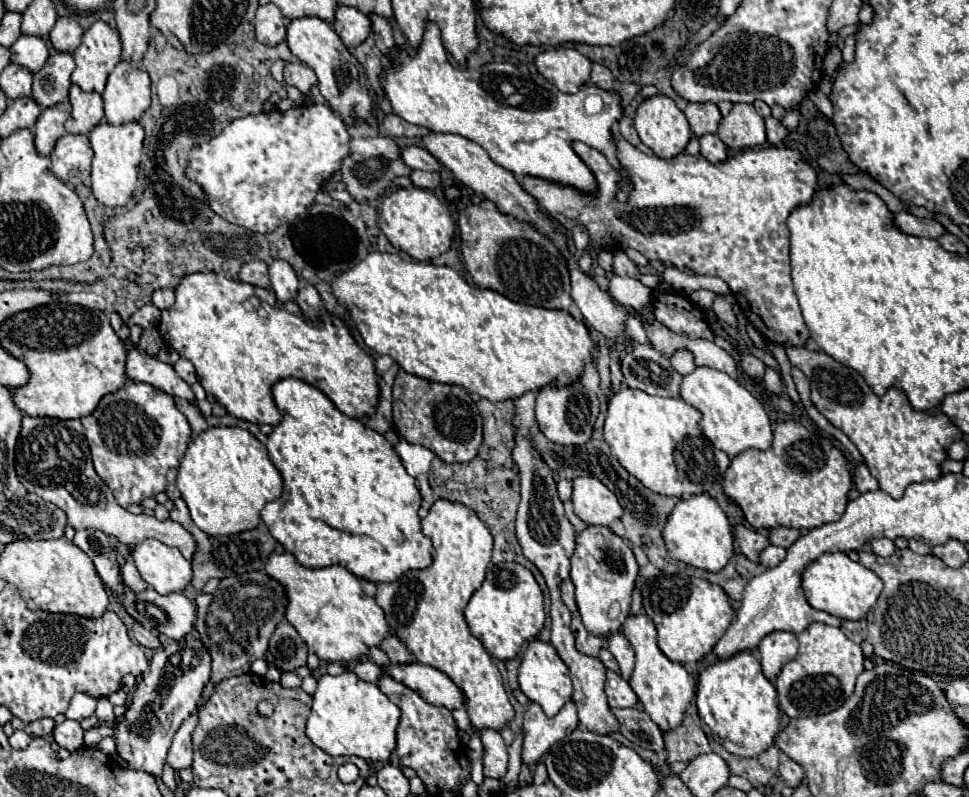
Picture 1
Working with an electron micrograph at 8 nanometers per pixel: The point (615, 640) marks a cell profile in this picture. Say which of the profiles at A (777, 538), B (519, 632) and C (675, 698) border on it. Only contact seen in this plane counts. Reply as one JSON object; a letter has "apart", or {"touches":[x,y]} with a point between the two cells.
{"A":"apart","B":"apart","C":{"touches":[633,651]}}

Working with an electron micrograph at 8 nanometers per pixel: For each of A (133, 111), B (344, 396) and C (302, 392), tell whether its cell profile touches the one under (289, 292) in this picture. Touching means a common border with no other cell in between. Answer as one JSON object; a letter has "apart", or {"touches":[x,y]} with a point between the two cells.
{"A":"apart","B":{"touches":[278,301]},"C":"apart"}

